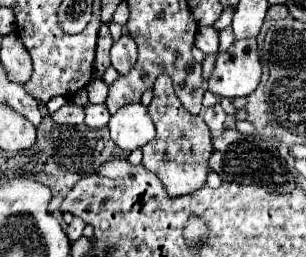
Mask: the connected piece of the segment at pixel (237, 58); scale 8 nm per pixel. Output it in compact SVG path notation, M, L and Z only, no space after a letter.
M253 37L237 39L229 51L217 55L217 63L209 79L209 91L227 99L247 97L257 89L261 71L257 41Z

